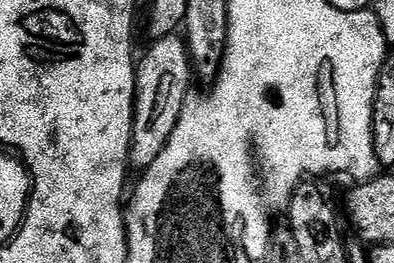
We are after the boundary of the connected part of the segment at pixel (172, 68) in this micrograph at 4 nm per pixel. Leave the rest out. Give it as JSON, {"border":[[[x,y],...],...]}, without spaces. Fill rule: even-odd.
{"border":[[[182,35],[166,36],[154,41],[135,70],[135,121],[131,135],[131,164],[146,170],[157,162],[161,150],[169,142],[173,130],[183,113],[183,105],[189,99],[187,87],[193,81],[191,55],[187,53],[187,42]]]}

